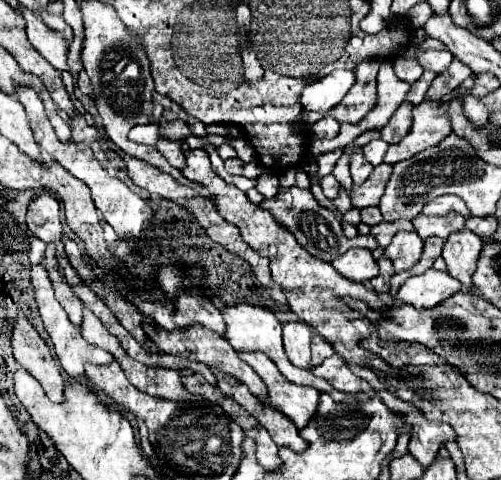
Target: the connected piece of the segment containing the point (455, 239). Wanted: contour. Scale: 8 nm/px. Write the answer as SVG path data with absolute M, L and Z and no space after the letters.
M460 229L450 233L442 249L442 257L448 265L448 273L456 277L470 291L474 291L470 277L476 269L476 261L482 245L484 245L482 237L478 237L468 229Z

